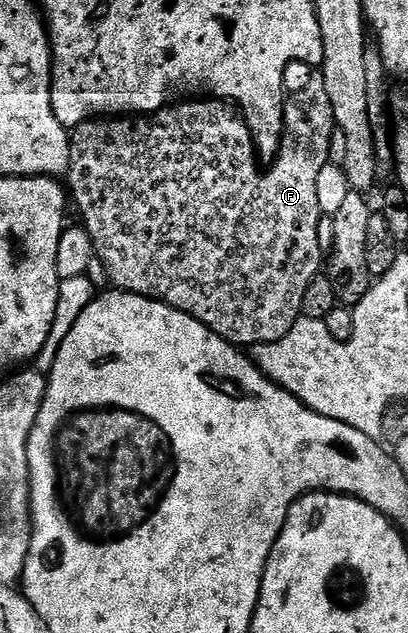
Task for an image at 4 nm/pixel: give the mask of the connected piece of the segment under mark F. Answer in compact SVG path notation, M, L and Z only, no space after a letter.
M312 70L308 76L308 80L304 80L296 89L289 91L286 96L284 105L284 137L280 143L280 155L272 161L267 170L262 170L262 165L256 154L256 144L252 141L252 135L248 129L248 121L242 115L239 107L233 106L229 101L217 100L215 98L192 98L187 102L176 102L167 108L160 108L157 112L147 114L124 114L119 118L97 118L95 120L87 120L78 125L71 133L68 142L68 171L66 173L66 188L76 199L76 204L80 207L80 216L82 226L90 234L92 239L92 251L95 259L104 263L104 268L108 271L108 276L113 280L115 287L121 292L133 292L139 296L149 296L152 300L161 300L163 304L168 304L171 308L182 310L186 314L190 314L194 318L198 318L198 322L202 322L214 334L218 334L223 340L230 341L231 344L237 346L251 346L253 344L265 344L266 342L278 342L278 338L282 338L286 334L290 334L292 327L296 325L296 321L302 315L302 298L306 298L306 286L310 286L310 282L314 282L316 276L322 272L322 252L320 256L320 220L322 221L322 213L318 206L318 174L322 174L322 166L330 163L328 156L332 152L332 135L337 135L336 119L334 118L334 110L330 106L330 94L326 94L326 82L324 81L323 71Z

